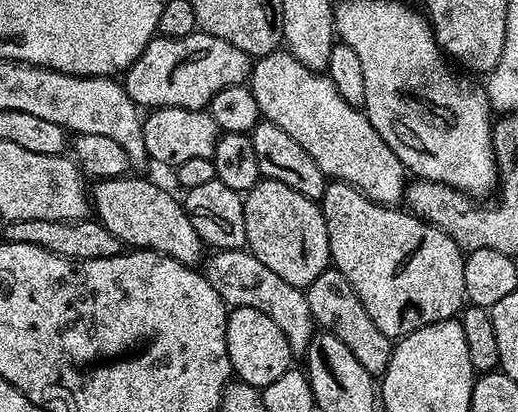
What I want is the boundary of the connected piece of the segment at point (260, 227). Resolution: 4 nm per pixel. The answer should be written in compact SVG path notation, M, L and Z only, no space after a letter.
M260 179L243 197L243 214L245 215L246 248L269 271L281 275L285 283L293 283L293 287L306 290L307 286L317 279L332 264L331 248L329 247L329 231L325 227L325 219L320 202L311 201L301 191L293 191L293 187L285 187L280 181Z

